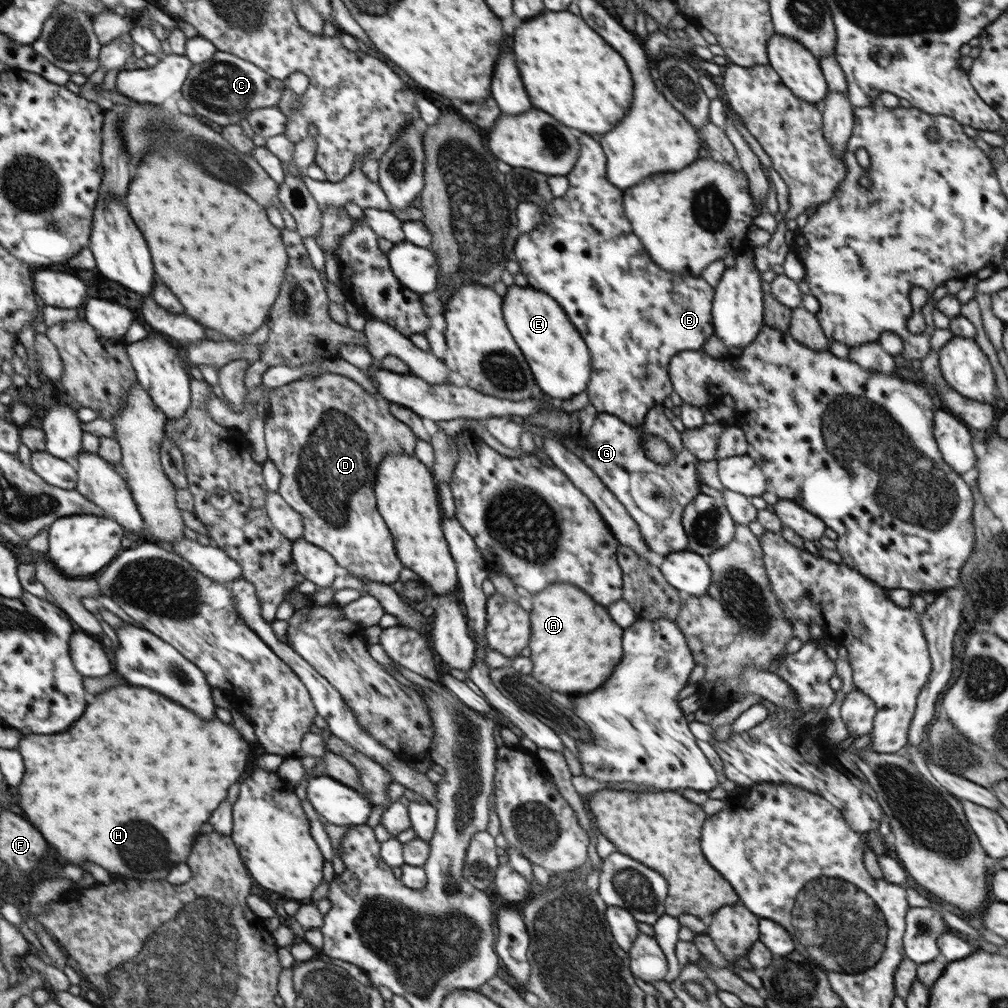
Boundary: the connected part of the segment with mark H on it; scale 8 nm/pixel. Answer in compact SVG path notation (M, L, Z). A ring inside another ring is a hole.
M130 685L110 688L98 694L96 700L92 702L92 708L84 712L84 720L80 720L80 724L72 728L72 732L60 732L60 736L56 734L54 736L23 735L17 750L22 756L26 774L24 774L24 780L17 786L18 801L15 809L20 810L18 806L22 806L22 812L28 816L28 820L32 820L32 824L36 824L36 828L40 828L44 836L48 836L48 844L52 844L60 852L60 856L68 858L70 864L82 866L82 862L90 860L106 868L112 876L122 874L123 877L141 881L160 880L162 876L168 876L176 863L187 862L194 848L194 842L201 833L201 826L220 806L220 802L228 796L228 788L242 776L242 772L246 770L248 756L250 756L250 746L236 727L232 728L218 718L202 720L200 716L168 700L166 696L160 696L148 688L132 688Z

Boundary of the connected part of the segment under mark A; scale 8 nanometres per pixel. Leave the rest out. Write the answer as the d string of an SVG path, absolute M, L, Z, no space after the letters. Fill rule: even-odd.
M550 584L544 588L544 592L533 594L532 599L532 612L529 614L532 622L529 646L532 654L529 658L534 664L534 672L531 673L533 678L550 690L562 694L580 696L600 688L622 658L622 628L610 618L604 606L596 604L586 592L572 584Z

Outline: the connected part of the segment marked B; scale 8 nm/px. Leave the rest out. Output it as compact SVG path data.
M585 133L578 140L581 147L580 157L578 157L574 169L567 175L569 181L567 193L562 198L553 198L550 205L544 209L540 224L532 232L520 234L513 251L515 252L516 260L520 263L520 272L525 274L528 285L533 289L544 291L548 296L556 300L585 340L591 356L591 375L586 389L589 402L595 406L598 413L612 414L628 426L641 428L645 424L644 419L646 419L651 408L662 404L672 394L673 384L669 378L669 360L682 351L702 350L704 342L715 334L711 311L715 290L702 277L672 274L672 272L660 270L650 260L648 252L644 252L644 246L640 244L635 232L632 232L632 225L624 214L624 208L620 206L622 204L623 190L615 187L607 180L606 156L600 144L594 140L594 136L586 135Z

